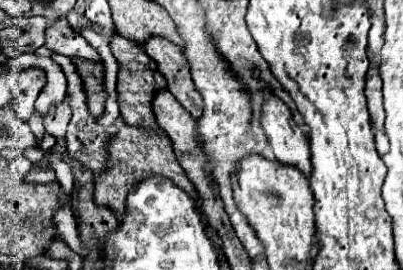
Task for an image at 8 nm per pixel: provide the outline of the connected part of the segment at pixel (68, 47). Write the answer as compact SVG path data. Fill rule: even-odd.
M61 17L45 31L45 47L49 47L55 53L67 55L67 57L85 57L91 61L99 61L97 51L79 35L75 33L67 19Z

